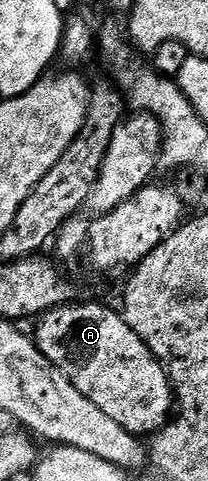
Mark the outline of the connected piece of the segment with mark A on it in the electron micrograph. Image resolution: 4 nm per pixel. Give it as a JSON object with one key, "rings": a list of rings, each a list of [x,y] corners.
{"rings":[[[81,302],[52,307],[36,320],[37,347],[111,421],[123,425],[132,435],[152,436],[170,422],[175,411],[175,392],[165,364],[153,356],[139,333],[127,325],[120,310],[112,311],[101,303]]]}

